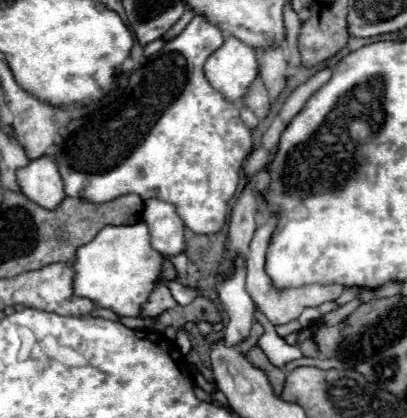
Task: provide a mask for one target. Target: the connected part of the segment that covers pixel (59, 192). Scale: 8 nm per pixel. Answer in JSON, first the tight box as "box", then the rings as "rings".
{"box":[16,156,66,208],"rings":[[[50,156],[30,160],[26,166],[16,170],[16,180],[24,196],[42,208],[56,208],[66,198],[64,184],[56,172],[56,164]]]}

